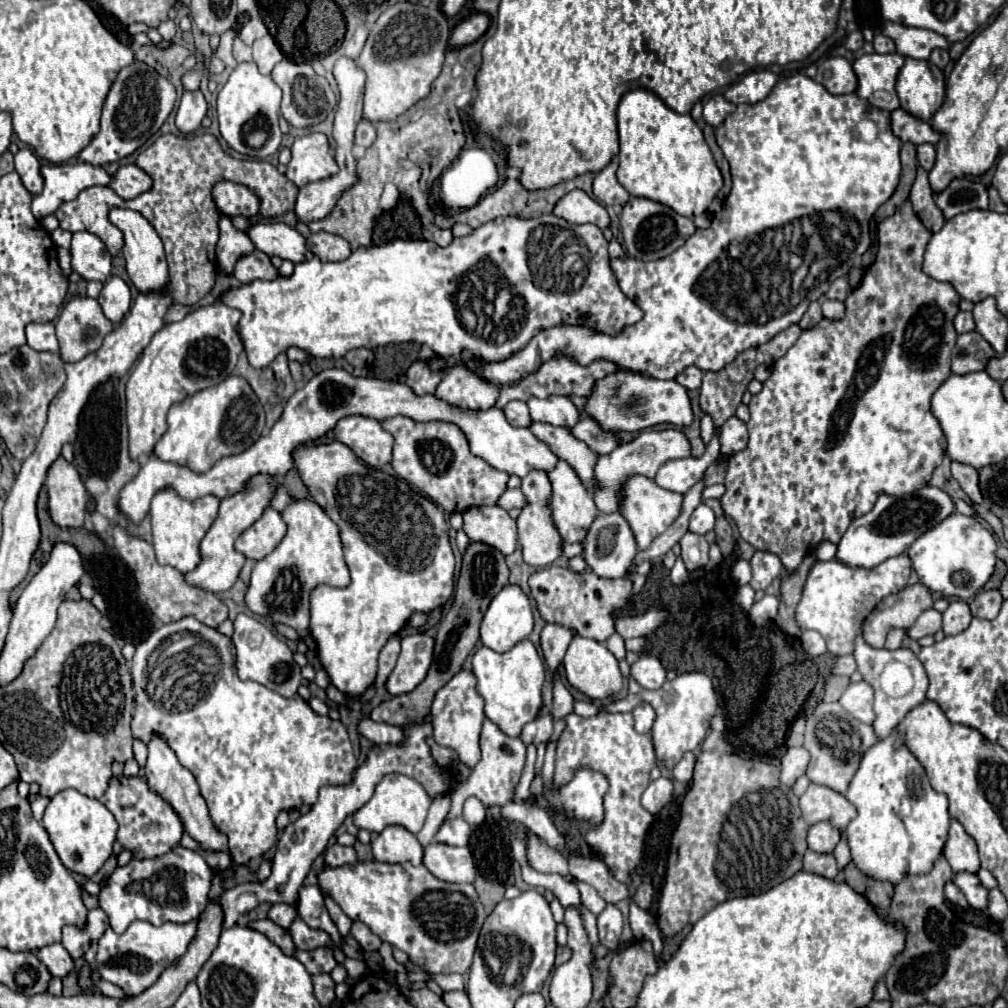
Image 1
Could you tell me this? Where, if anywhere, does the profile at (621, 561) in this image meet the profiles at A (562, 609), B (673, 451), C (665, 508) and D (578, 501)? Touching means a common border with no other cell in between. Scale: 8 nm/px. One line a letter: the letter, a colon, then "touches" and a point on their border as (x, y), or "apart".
A: touches (604, 577)
B: touches (607, 512)
C: touches (630, 529)
D: touches (589, 527)

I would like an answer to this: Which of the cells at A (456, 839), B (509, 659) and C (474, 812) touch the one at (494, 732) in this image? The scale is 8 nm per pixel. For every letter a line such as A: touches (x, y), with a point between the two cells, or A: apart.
A: touches (454, 817)
B: touches (500, 728)
C: touches (467, 798)

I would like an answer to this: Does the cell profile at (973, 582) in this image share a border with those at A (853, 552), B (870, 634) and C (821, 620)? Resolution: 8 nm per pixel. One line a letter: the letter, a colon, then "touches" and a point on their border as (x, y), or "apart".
A: touches (928, 530)
B: touches (926, 586)
C: touches (910, 559)

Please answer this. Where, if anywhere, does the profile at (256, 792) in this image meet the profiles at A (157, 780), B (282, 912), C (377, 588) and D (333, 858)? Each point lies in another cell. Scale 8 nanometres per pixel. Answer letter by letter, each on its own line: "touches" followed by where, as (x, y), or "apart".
A: touches (196, 782)
B: apart
C: apart
D: apart

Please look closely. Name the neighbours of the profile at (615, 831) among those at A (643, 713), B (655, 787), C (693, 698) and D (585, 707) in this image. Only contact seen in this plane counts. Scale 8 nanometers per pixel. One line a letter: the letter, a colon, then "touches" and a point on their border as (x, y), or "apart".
A: touches (634, 727)
B: touches (640, 801)
C: touches (654, 749)
D: touches (585, 716)

